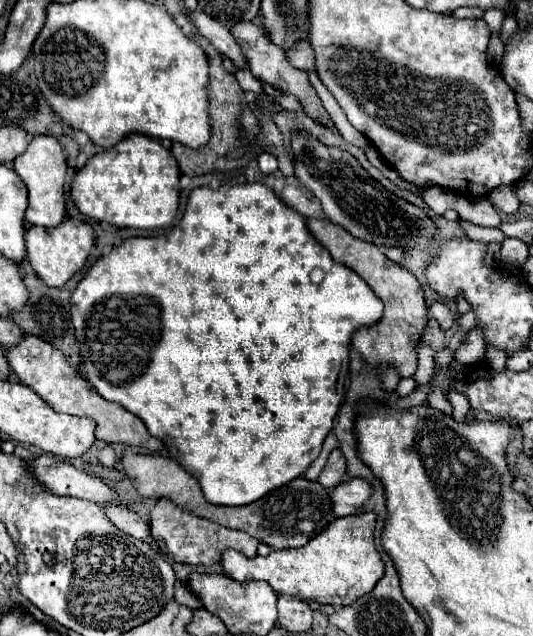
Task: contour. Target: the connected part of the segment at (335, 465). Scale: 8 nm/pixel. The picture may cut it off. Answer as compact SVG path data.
M334 449L328 457L328 463L324 467L324 471L320 473L318 481L324 485L324 487L336 487L340 485L342 481L346 479L346 459L342 455L340 449Z

